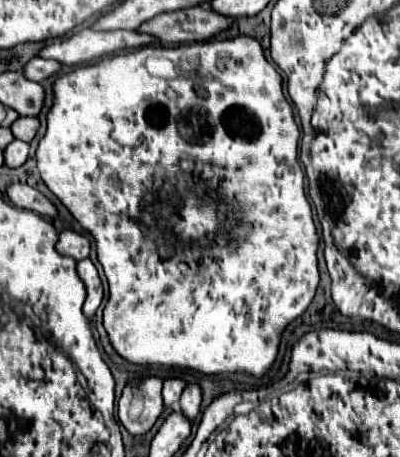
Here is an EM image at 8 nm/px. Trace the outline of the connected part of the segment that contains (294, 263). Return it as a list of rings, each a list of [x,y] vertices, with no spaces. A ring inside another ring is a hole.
[[[237,35],[237,37],[229,37],[229,39],[211,39],[211,41],[205,41],[205,43],[193,43],[193,45],[189,45],[189,44],[186,44],[186,45],[181,45],[181,47],[169,47],[169,49],[167,49],[167,47],[141,47],[141,49],[135,49],[135,50],[134,50],[134,51],[131,51],[131,53],[123,53],[123,55],[113,55],[113,57],[105,57],[105,59],[101,59],[101,61],[97,61],[97,63],[91,63],[91,65],[85,65],[85,67],[77,67],[77,69],[75,69],[75,71],[69,71],[69,73],[65,73],[65,75],[61,75],[61,77],[57,77],[57,79],[55,79],[55,83],[53,83],[53,105],[51,105],[51,109],[49,109],[49,113],[47,113],[47,131],[45,131],[45,135],[43,135],[43,139],[41,139],[41,141],[39,141],[39,145],[37,145],[37,151],[35,151],[35,161],[37,161],[37,169],[39,169],[39,173],[41,173],[41,179],[43,179],[43,181],[45,181],[45,185],[47,185],[47,187],[49,187],[49,189],[51,189],[51,191],[53,191],[53,193],[55,193],[55,195],[57,195],[57,199],[59,199],[59,201],[61,201],[61,203],[63,203],[63,205],[65,205],[65,207],[67,207],[67,209],[69,209],[69,211],[71,211],[71,215],[73,215],[73,217],[75,217],[75,219],[77,219],[77,221],[79,221],[79,225],[81,225],[81,227],[83,227],[83,229],[85,229],[85,231],[89,231],[89,233],[91,233],[91,237],[93,237],[93,239],[95,239],[95,247],[97,247],[97,259],[99,259],[99,263],[101,263],[101,267],[103,267],[103,271],[105,271],[105,277],[107,277],[107,281],[109,281],[109,301],[107,301],[107,305],[105,305],[105,309],[103,309],[103,327],[105,327],[105,331],[107,331],[107,337],[109,337],[109,341],[111,341],[111,345],[113,345],[113,349],[115,349],[115,351],[117,351],[117,353],[119,353],[119,355],[121,355],[121,357],[123,357],[123,359],[125,359],[125,361],[127,361],[127,363],[133,363],[133,365],[163,365],[163,367],[179,367],[179,369],[189,369],[189,371],[195,371],[195,373],[201,373],[201,375],[227,375],[227,373],[245,373],[245,375],[251,375],[251,377],[263,377],[263,375],[265,375],[265,373],[267,373],[267,371],[269,371],[269,369],[271,369],[271,365],[273,365],[273,361],[275,361],[275,359],[277,359],[277,351],[279,351],[279,343],[281,343],[281,333],[283,333],[283,331],[285,331],[285,327],[287,327],[287,325],[289,325],[289,323],[291,323],[291,321],[295,321],[295,319],[297,319],[297,317],[299,317],[299,315],[303,315],[303,313],[305,313],[305,309],[307,309],[307,307],[309,307],[309,305],[311,305],[311,301],[313,301],[313,297],[315,297],[315,291],[317,291],[317,287],[319,287],[319,267],[317,267],[317,247],[319,247],[319,235],[317,235],[317,229],[316,229],[316,226],[315,226],[315,221],[313,221],[313,213],[312,213],[312,209],[311,209],[311,206],[310,206],[310,203],[309,203],[309,201],[307,201],[307,197],[305,197],[305,183],[303,183],[303,179],[305,179],[305,173],[303,173],[303,166],[302,166],[302,165],[301,165],[301,163],[299,163],[299,144],[300,144],[300,141],[301,141],[301,138],[302,138],[302,131],[301,131],[301,133],[299,133],[299,128],[300,128],[300,127],[297,127],[297,123],[295,123],[295,119],[293,119],[293,115],[294,115],[294,107],[293,107],[293,109],[291,109],[291,105],[289,105],[289,101],[287,101],[287,99],[285,99],[285,95],[283,95],[283,87],[281,87],[281,85],[283,85],[283,79],[281,79],[281,75],[279,75],[279,73],[277,73],[277,69],[275,69],[275,67],[273,67],[273,65],[271,65],[271,63],[269,63],[269,61],[267,61],[267,59],[265,59],[265,53],[263,53],[263,47],[261,47],[261,43],[259,43],[259,41],[257,41],[257,39],[253,39],[253,37],[247,37],[247,35]],[[199,187],[203,187],[203,188],[204,188],[204,190],[203,190],[203,195],[204,195],[204,197],[206,197],[206,198],[207,198],[207,199],[208,199],[208,200],[209,200],[209,201],[211,201],[211,203],[207,203],[207,201],[205,201],[205,199],[203,199],[203,197],[201,197],[201,195],[199,195],[199,191],[197,191],[197,189],[199,189]],[[217,192],[218,192],[218,193],[219,193],[219,194],[221,194],[221,195],[222,195],[222,196],[223,196],[223,197],[224,197],[224,199],[229,199],[229,201],[233,201],[233,199],[235,199],[235,201],[237,201],[237,203],[239,203],[239,211],[241,211],[241,221],[239,221],[239,211],[237,211],[237,207],[235,207],[235,203],[231,203],[231,207],[233,207],[233,209],[231,209],[231,211],[227,211],[227,209],[223,209],[223,201],[221,201],[221,199],[223,199],[223,197],[219,197],[219,195],[217,195],[217,194],[216,194],[216,193],[217,193]],[[147,194],[150,194],[150,195],[152,195],[152,196],[155,196],[155,199],[153,199],[153,201],[151,201],[151,209],[153,209],[153,215],[155,215],[155,225],[157,225],[157,227],[159,227],[159,229],[161,229],[161,231],[163,231],[163,235],[165,235],[165,237],[163,237],[163,241],[165,241],[165,245],[167,245],[167,247],[174,247],[174,248],[173,248],[173,251],[174,251],[174,257],[173,257],[173,258],[172,258],[172,259],[169,259],[169,261],[163,261],[163,259],[161,259],[161,255],[159,255],[159,253],[157,253],[157,241],[153,241],[153,237],[157,237],[157,233],[153,233],[153,229],[141,229],[141,227],[139,227],[139,225],[137,225],[137,221],[135,221],[135,219],[137,219],[137,217],[139,217],[139,215],[141,215],[141,209],[143,209],[143,207],[141,207],[141,201],[143,201],[143,197],[145,197],[145,196],[146,196],[146,195],[147,195]],[[237,225],[239,225],[239,229],[237,229],[237,231],[239,231],[239,233],[243,233],[243,239],[241,239],[241,241],[239,241],[239,245],[237,245],[237,247],[231,247],[231,249],[223,249],[223,251],[222,251],[222,250],[221,250],[221,248],[220,248],[220,247],[217,247],[217,246],[214,246],[214,247],[213,247],[213,243],[219,243],[219,245],[221,245],[221,247],[229,247],[229,241],[225,241],[225,237],[227,237],[227,238],[228,238],[228,237],[229,237],[229,236],[230,236],[230,233],[231,233],[231,231],[233,231],[233,229],[235,229],[235,227],[237,227]],[[177,245],[181,245],[181,249],[185,249],[185,251],[178,251],[178,250],[177,250],[177,248],[176,248],[176,247],[177,247]],[[194,251],[201,251],[201,252],[200,252],[200,253],[201,253],[201,256],[200,256],[200,257],[199,257],[199,259],[198,259],[198,260],[197,260],[197,261],[194,261]]]

